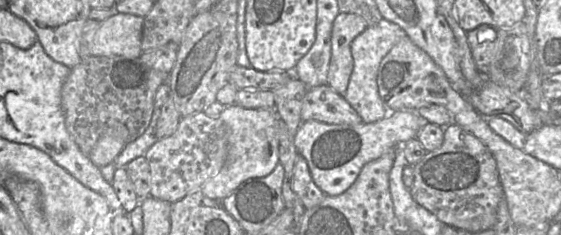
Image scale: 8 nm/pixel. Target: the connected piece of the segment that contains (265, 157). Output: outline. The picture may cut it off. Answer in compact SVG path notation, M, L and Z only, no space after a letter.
M237 104L225 106L218 118L228 133L228 153L220 172L210 178L201 193L211 200L228 196L246 180L269 175L279 163L279 133L281 120L274 109L248 109Z

